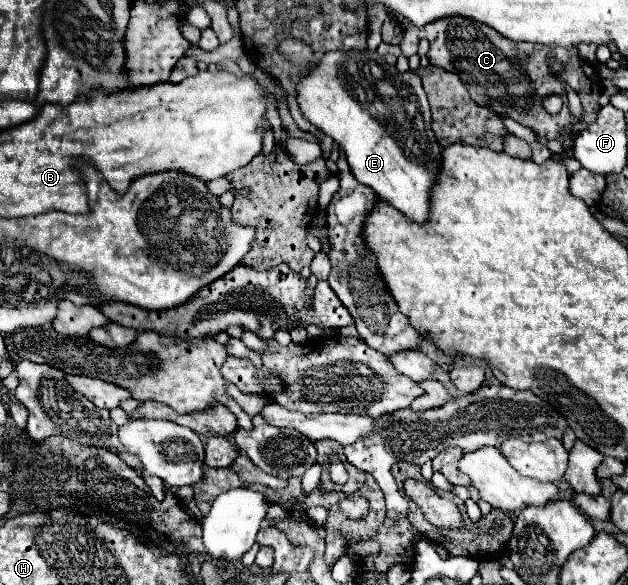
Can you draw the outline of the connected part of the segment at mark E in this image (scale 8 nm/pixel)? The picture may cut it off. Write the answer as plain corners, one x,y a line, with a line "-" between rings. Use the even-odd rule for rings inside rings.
330,51
314,69
300,75
296,83
296,99
304,119
330,135
344,149
348,165
360,183
372,187
382,201
390,203
416,223
424,223
428,219
430,187
440,173
442,149
434,137
430,105
416,73
398,73
378,53

